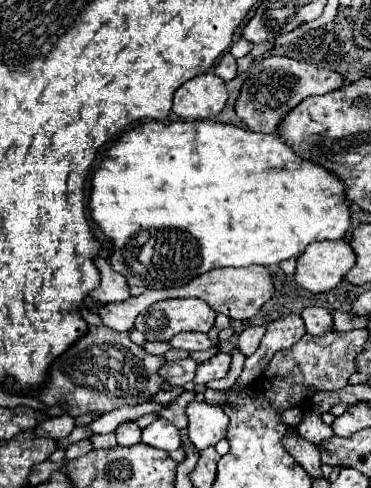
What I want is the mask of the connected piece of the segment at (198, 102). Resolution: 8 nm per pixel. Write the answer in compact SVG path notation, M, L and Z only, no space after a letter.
M201 73L175 91L173 113L185 121L211 119L227 103L225 81L215 73Z

